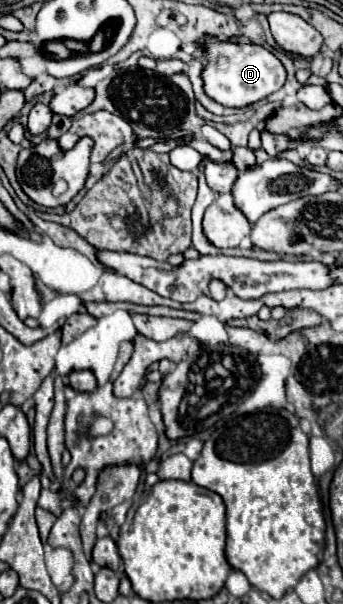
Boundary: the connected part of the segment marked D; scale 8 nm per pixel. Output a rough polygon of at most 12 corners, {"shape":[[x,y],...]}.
{"shape":[[217,36],[205,48],[203,90],[229,108],[251,106],[285,84],[263,46]]}

